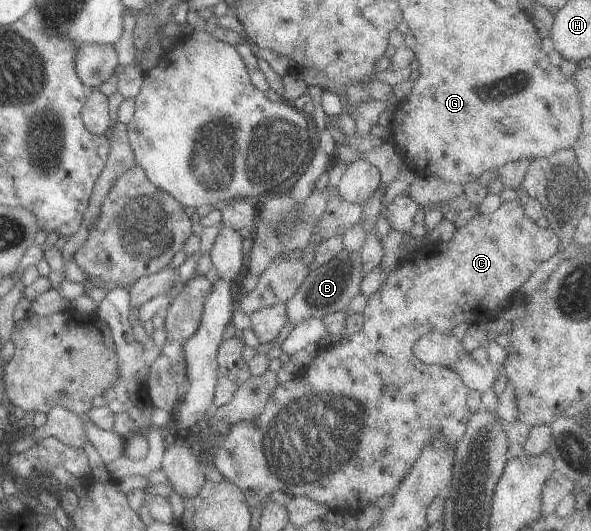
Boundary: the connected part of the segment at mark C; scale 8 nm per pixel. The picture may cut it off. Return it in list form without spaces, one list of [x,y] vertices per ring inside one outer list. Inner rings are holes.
[[[517,199],[500,203],[500,206],[498,206],[494,212],[486,214],[476,213],[472,219],[463,223],[463,225],[459,226],[456,224],[454,234],[449,241],[423,241],[414,252],[408,253],[406,258],[403,259],[398,266],[391,269],[388,276],[385,278],[383,285],[374,294],[371,294],[366,298],[364,309],[360,313],[363,316],[363,323],[360,330],[347,334],[346,338],[343,338],[340,341],[318,348],[316,356],[314,356],[312,362],[309,364],[310,370],[306,368],[306,376],[308,376],[308,378],[303,377],[302,382],[306,382],[306,379],[308,379],[308,386],[310,386],[314,392],[318,392],[318,394],[334,394],[332,400],[328,400],[328,404],[324,406],[324,412],[320,412],[320,406],[322,406],[322,404],[318,402],[318,398],[312,396],[316,402],[310,400],[310,398],[308,398],[308,400],[298,400],[298,406],[296,406],[296,404],[288,406],[288,410],[284,410],[284,416],[278,418],[278,416],[276,416],[276,414],[278,414],[278,402],[276,402],[278,398],[276,398],[276,387],[274,387],[274,390],[270,393],[268,400],[265,402],[262,412],[252,422],[240,421],[234,425],[228,426],[228,428],[224,430],[224,435],[220,438],[214,448],[212,448],[213,454],[209,460],[223,476],[224,480],[235,484],[242,491],[245,503],[248,506],[256,506],[256,504],[266,501],[268,494],[280,490],[280,493],[288,494],[293,497],[304,496],[310,498],[310,500],[314,500],[314,502],[318,502],[318,504],[326,505],[345,504],[346,506],[350,506],[350,504],[352,504],[352,506],[354,506],[354,504],[356,504],[356,498],[358,498],[358,508],[362,509],[366,505],[372,505],[374,500],[381,496],[391,496],[396,490],[396,487],[400,484],[400,481],[405,477],[405,474],[410,470],[410,467],[414,464],[414,461],[417,460],[422,447],[429,443],[432,437],[441,437],[447,445],[454,448],[456,442],[458,442],[463,435],[466,421],[471,415],[466,406],[466,395],[469,393],[469,388],[462,384],[459,376],[450,368],[436,368],[436,366],[434,366],[434,370],[432,370],[434,374],[430,374],[430,372],[428,372],[428,374],[426,374],[426,372],[418,372],[420,362],[414,360],[414,356],[412,356],[412,344],[427,332],[444,332],[444,334],[448,334],[450,333],[450,330],[452,330],[456,324],[460,324],[460,322],[466,322],[468,325],[473,325],[477,322],[476,318],[478,318],[478,314],[488,314],[490,318],[494,318],[494,316],[499,314],[503,309],[502,307],[508,304],[511,298],[520,294],[522,283],[526,281],[536,266],[551,255],[558,253],[561,247],[559,238],[555,236],[552,229],[548,227],[538,228],[533,220],[526,218],[526,215],[522,210],[522,205]],[[274,416],[276,416],[276,422],[274,422],[274,424],[278,424],[278,420],[282,420],[282,428],[276,426],[276,432],[278,432],[278,430],[284,432],[284,428],[286,428],[286,432],[288,432],[290,438],[286,438],[284,434],[278,434],[278,436],[280,436],[278,440],[280,440],[280,442],[284,440],[284,444],[280,444],[282,448],[276,446],[276,448],[270,448],[270,450],[268,450],[268,448],[262,448],[262,438],[264,438],[264,432],[266,432],[268,422],[270,422]],[[304,420],[310,420],[310,424],[308,424],[308,428],[306,428],[306,432],[304,432],[304,434],[308,434],[308,438],[304,438],[304,434],[302,434],[302,430],[300,430],[300,428],[302,428],[300,424],[304,424]],[[288,448],[292,450],[292,452],[290,452],[292,456],[298,454],[298,456],[296,456],[296,458],[298,458],[298,468],[302,470],[298,471],[298,486],[288,486],[288,484],[280,482],[276,476],[272,476],[272,474],[266,470],[266,460],[264,460],[262,451],[280,452],[280,450],[288,450]]]

